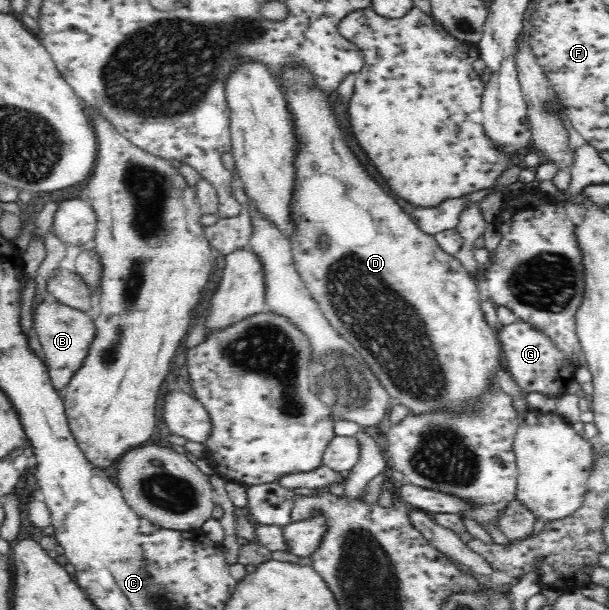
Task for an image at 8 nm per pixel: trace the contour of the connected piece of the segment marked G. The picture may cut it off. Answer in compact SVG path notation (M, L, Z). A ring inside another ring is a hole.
M518 320L512 324L498 328L506 370L521 390L526 393L546 394L558 397L575 382L578 366L557 346L546 331L538 329L533 323Z

